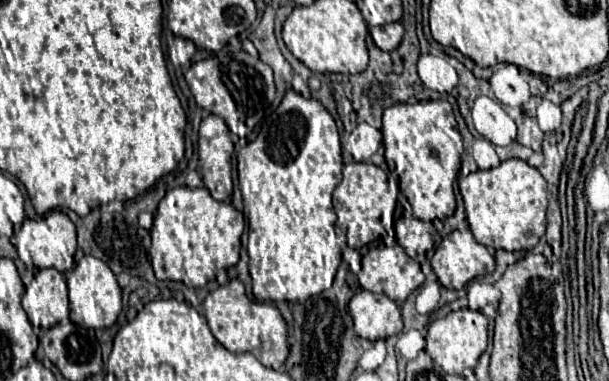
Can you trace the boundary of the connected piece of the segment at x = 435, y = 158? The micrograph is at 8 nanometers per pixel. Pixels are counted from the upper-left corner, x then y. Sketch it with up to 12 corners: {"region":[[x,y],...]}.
{"region":[[448,101],[382,115],[388,170],[412,216],[456,209],[464,153]]}

